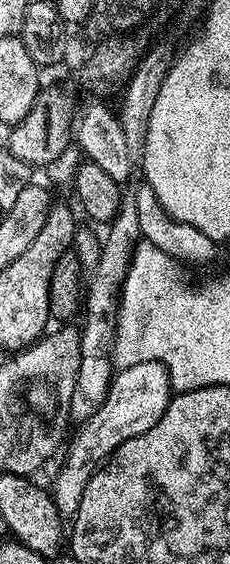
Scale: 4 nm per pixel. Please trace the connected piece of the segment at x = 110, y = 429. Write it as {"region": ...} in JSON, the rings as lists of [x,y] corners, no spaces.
{"region":[[[144,361],[119,371],[112,379],[107,396],[97,412],[77,430],[57,474],[53,475],[50,494],[59,513],[73,515],[78,510],[83,490],[95,472],[96,465],[134,436],[142,435],[159,422],[172,397],[170,376],[159,362]]]}

